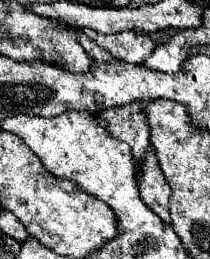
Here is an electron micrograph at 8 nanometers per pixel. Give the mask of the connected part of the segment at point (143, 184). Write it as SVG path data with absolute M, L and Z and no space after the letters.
M153 150L147 152L145 162L143 162L143 174L139 176L139 192L141 192L141 200L165 222L165 226L169 226L171 218L169 218L169 184L165 182L163 172L159 170L157 164L157 156Z

